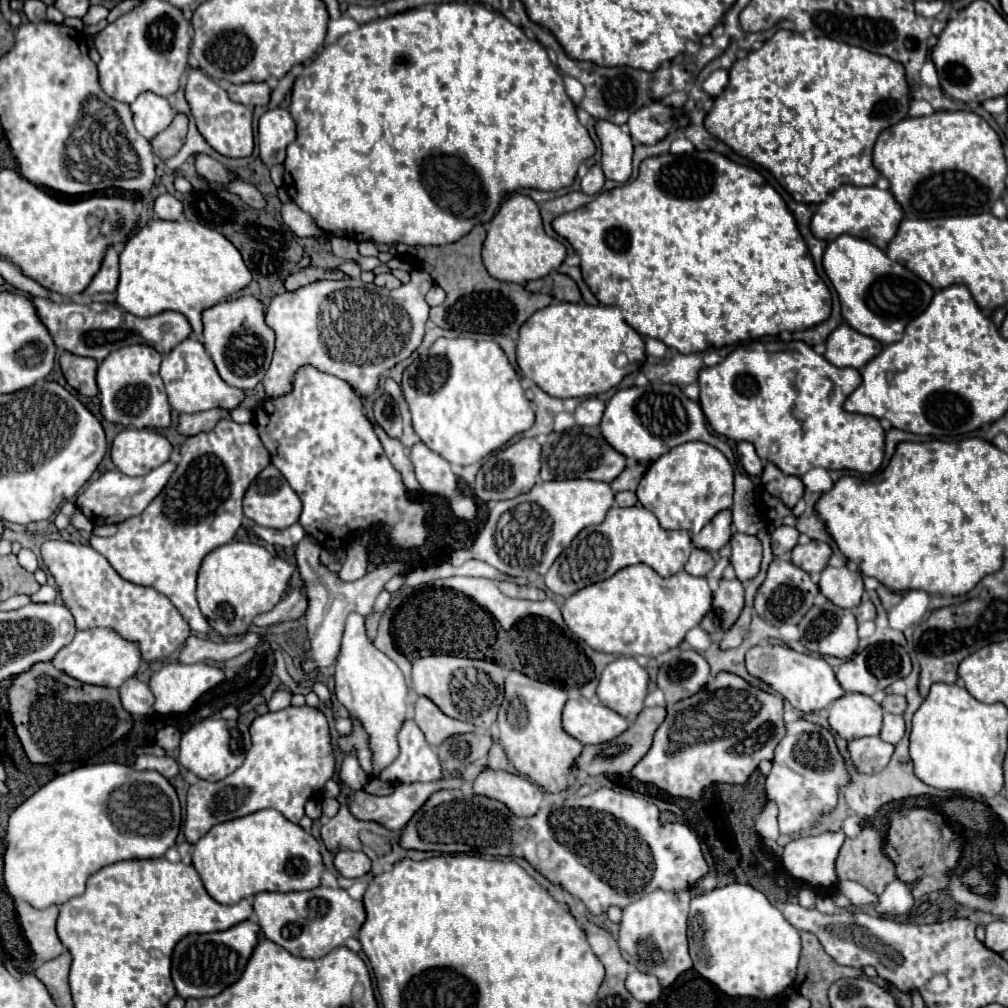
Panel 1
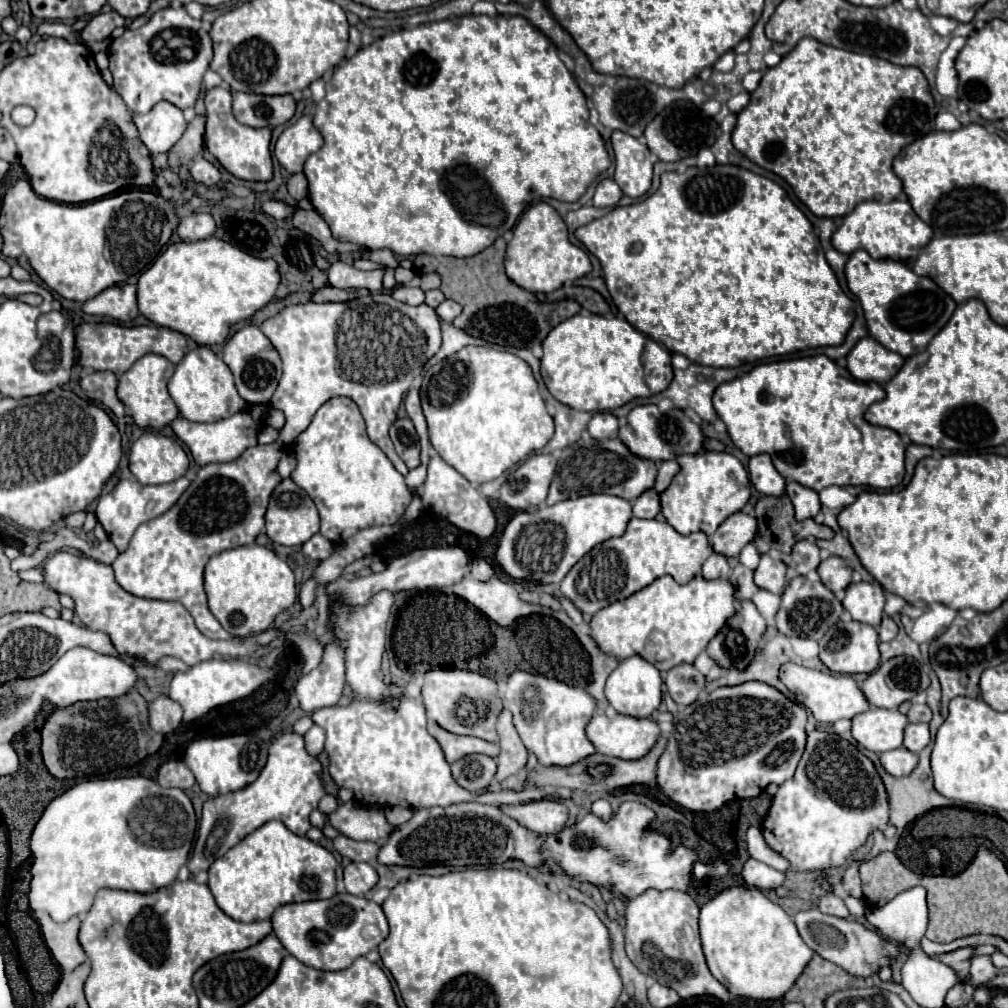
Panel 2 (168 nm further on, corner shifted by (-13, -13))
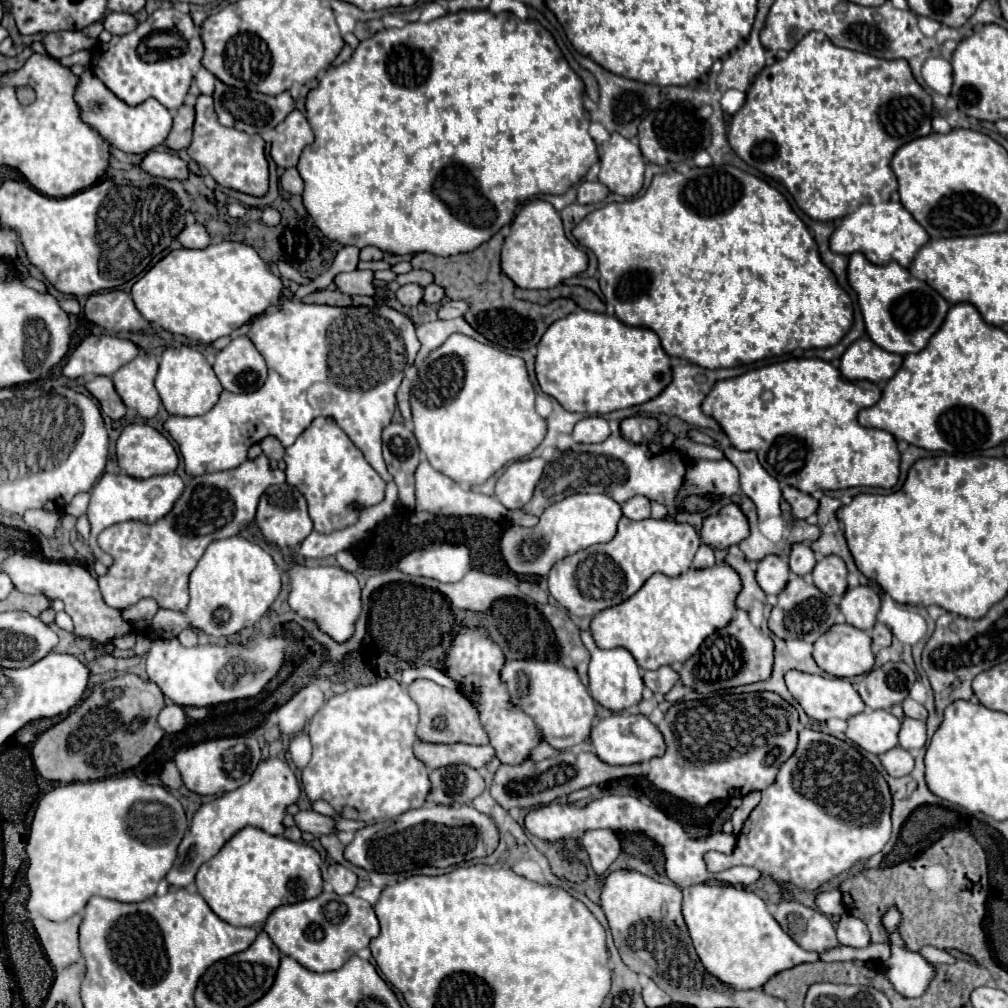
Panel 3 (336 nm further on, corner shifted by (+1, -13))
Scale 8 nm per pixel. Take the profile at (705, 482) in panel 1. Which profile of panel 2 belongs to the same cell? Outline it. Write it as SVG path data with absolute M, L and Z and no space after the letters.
M698 452L678 458L680 470L670 486L660 494L660 510L666 522L680 534L704 532L712 536L716 528L734 512L738 512L750 498L750 480L746 468L738 458L726 452Z

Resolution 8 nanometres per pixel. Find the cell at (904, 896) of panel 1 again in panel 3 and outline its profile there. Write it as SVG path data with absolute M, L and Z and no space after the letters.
M892 906L884 916L884 926L892 940L890 942L892 956L890 956L890 960L884 962L884 966L886 966L886 974L888 974L890 982L894 984L894 988L902 996L916 998L916 996L924 994L930 980L934 978L934 966L930 962L926 962L918 952L908 952L904 948L904 942L898 934L898 922L900 922L900 914Z

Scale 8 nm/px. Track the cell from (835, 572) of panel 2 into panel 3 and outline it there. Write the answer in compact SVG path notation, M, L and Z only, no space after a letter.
M826 556L812 570L812 582L826 596L842 596L848 590L848 570L840 556Z

